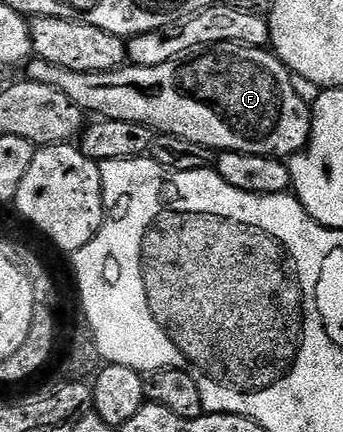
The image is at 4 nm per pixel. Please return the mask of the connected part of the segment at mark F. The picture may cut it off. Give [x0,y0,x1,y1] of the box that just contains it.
[29,42,311,158]

